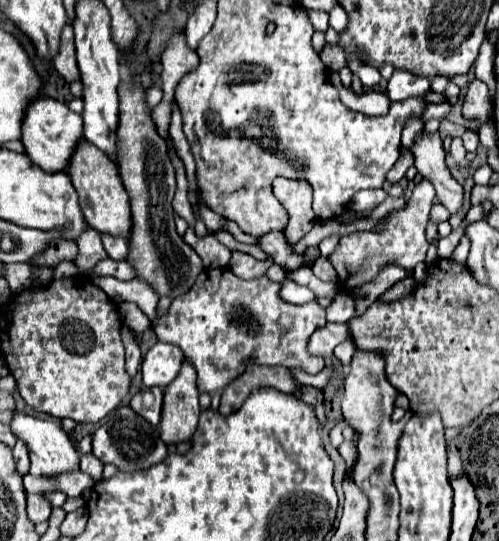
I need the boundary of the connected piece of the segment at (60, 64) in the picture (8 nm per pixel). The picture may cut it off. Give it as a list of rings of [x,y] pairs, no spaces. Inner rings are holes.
[[[67,22],[67,26],[61,32],[61,44],[59,44],[59,52],[53,58],[53,64],[57,68],[57,72],[67,80],[77,80],[79,78],[79,70],[77,70],[77,60],[75,60],[75,46],[73,46],[73,26],[71,22]]]

